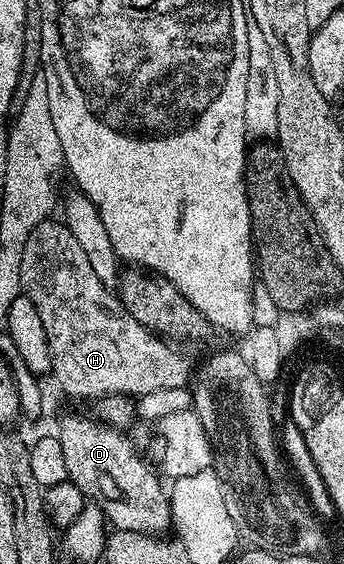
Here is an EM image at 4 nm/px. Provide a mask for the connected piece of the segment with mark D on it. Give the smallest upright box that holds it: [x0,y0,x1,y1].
[56,415,172,536]

